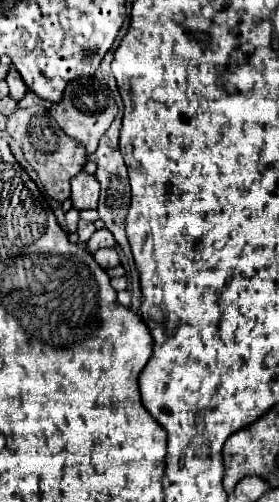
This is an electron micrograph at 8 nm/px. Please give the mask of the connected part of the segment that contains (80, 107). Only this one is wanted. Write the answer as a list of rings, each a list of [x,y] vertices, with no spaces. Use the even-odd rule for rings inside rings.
[[[76,78],[68,82],[64,96],[60,102],[52,104],[52,118],[58,122],[58,126],[72,138],[80,140],[86,146],[86,154],[92,154],[98,148],[98,142],[106,128],[112,124],[112,120],[118,114],[118,106],[114,102],[114,96],[110,88],[96,78]]]

